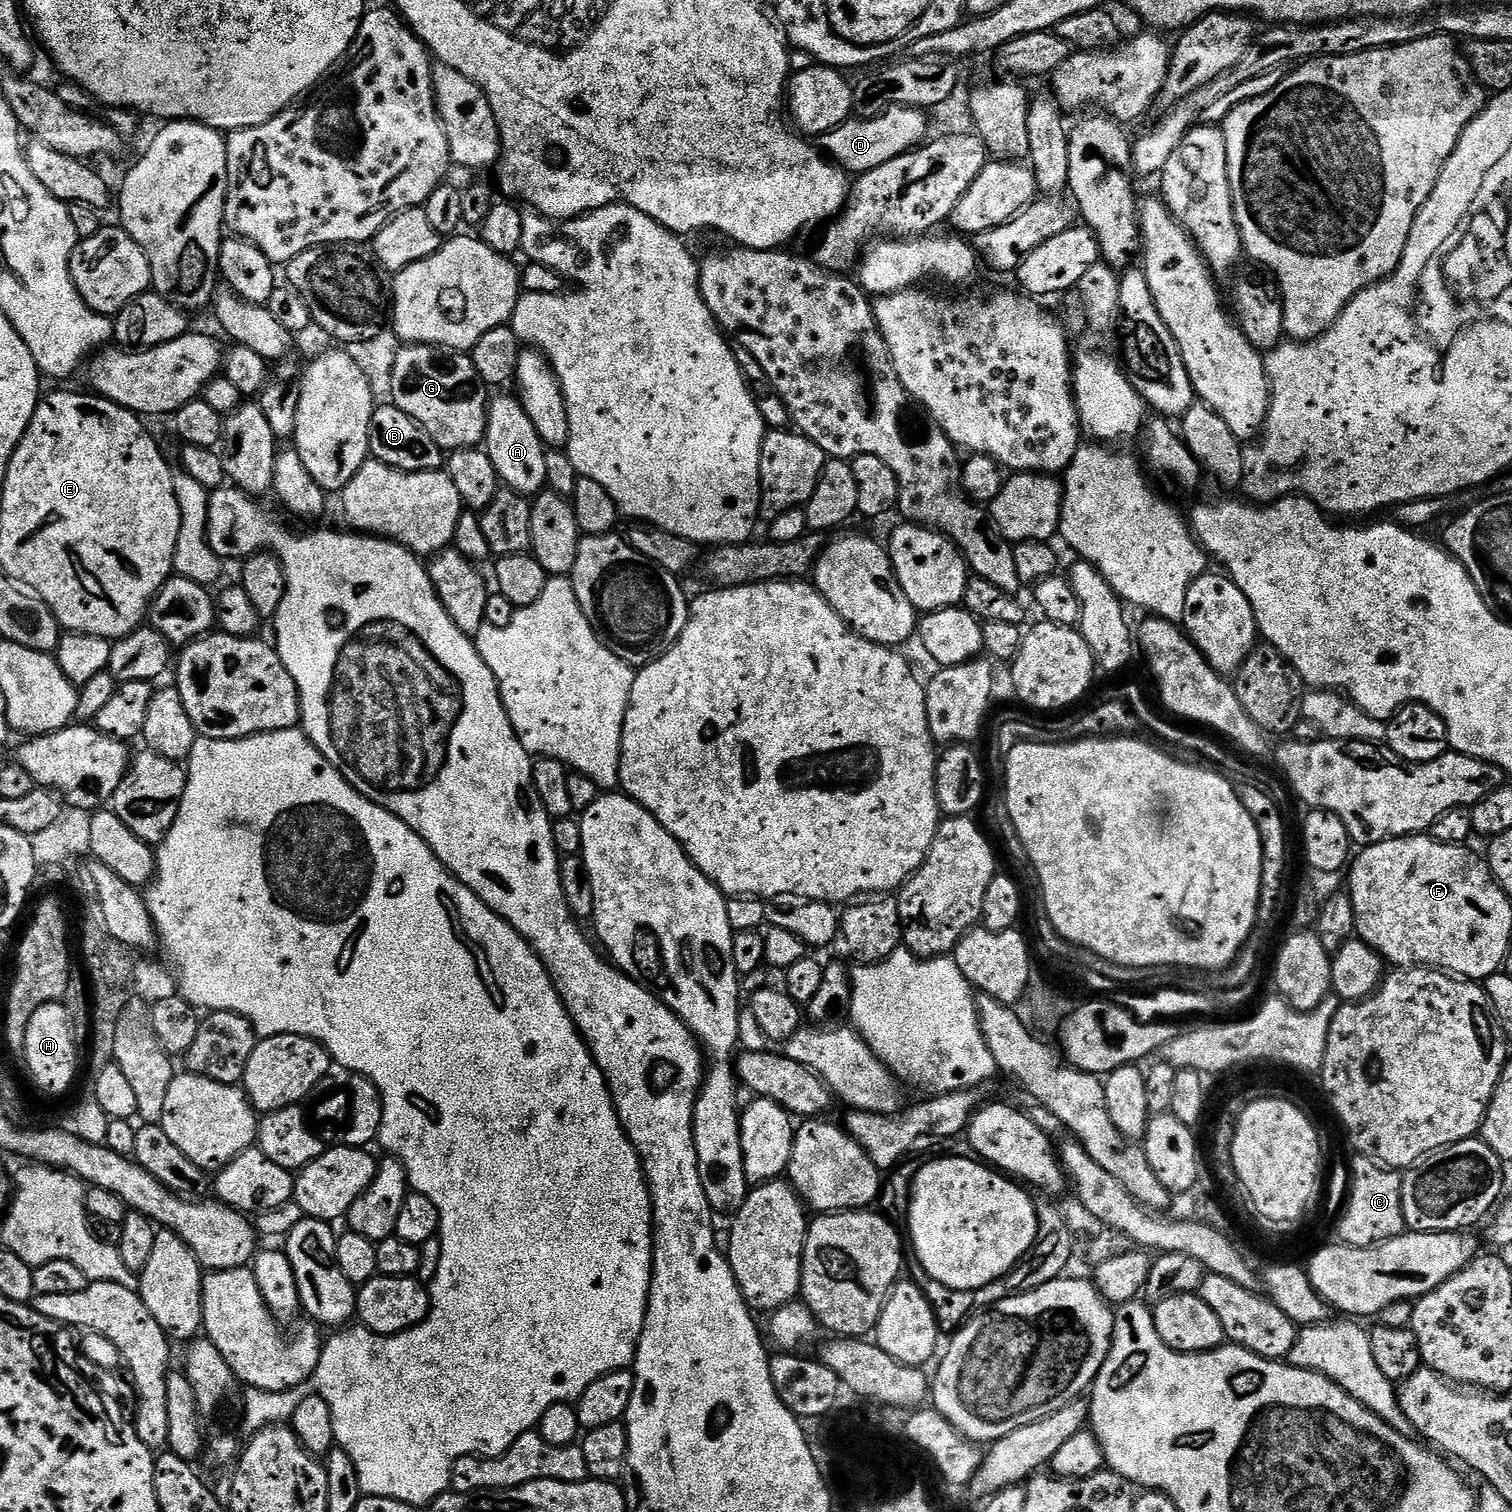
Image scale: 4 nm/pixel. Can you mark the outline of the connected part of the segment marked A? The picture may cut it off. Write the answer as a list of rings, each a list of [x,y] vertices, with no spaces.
[[[496,394],[491,397],[490,403],[488,405],[488,425],[484,431],[484,440],[486,441],[486,451],[490,462],[494,462],[494,470],[498,470],[500,475],[501,485],[507,486],[511,491],[518,492],[522,496],[527,496],[529,498],[535,497],[537,494],[545,491],[546,485],[548,483],[546,476],[546,445],[544,439],[538,434],[538,430],[534,430],[534,422],[530,422],[530,414],[526,414],[526,410],[520,405],[519,399],[515,395],[512,396],[500,396],[504,394]]]

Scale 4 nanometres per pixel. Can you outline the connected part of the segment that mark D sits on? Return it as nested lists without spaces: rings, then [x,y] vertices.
[[[891,108],[869,120],[850,118],[819,137],[818,144],[827,159],[835,162],[845,172],[869,172],[925,143],[929,133],[928,120],[924,116],[927,115],[919,108]]]

